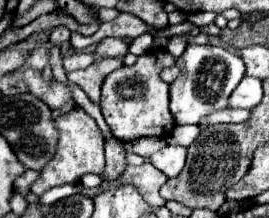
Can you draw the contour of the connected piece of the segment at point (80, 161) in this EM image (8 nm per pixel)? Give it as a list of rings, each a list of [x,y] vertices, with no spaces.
[[[74,108],[72,112],[56,118],[56,126],[60,132],[58,152],[54,160],[48,164],[48,168],[40,172],[40,178],[32,184],[32,192],[36,196],[42,196],[46,190],[62,184],[76,184],[86,172],[100,174],[104,170],[104,136],[96,122],[82,108]]]

